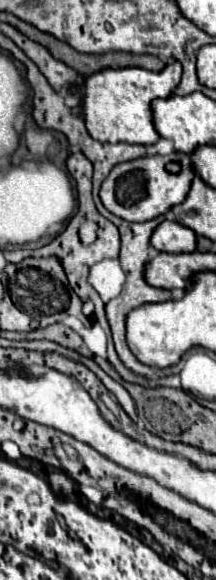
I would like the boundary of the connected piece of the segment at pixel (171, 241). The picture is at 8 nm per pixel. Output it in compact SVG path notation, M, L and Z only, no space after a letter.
M162 221L154 229L150 245L162 253L190 253L196 249L196 235L176 221Z

